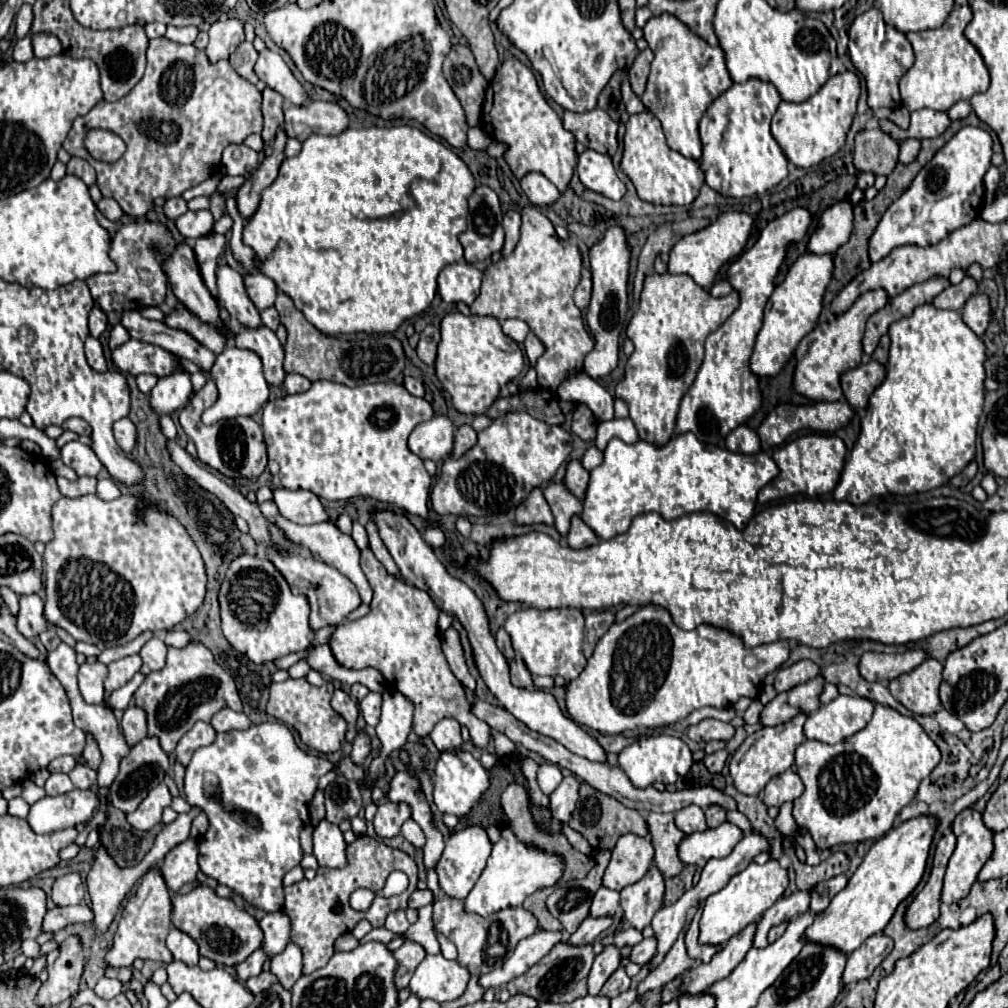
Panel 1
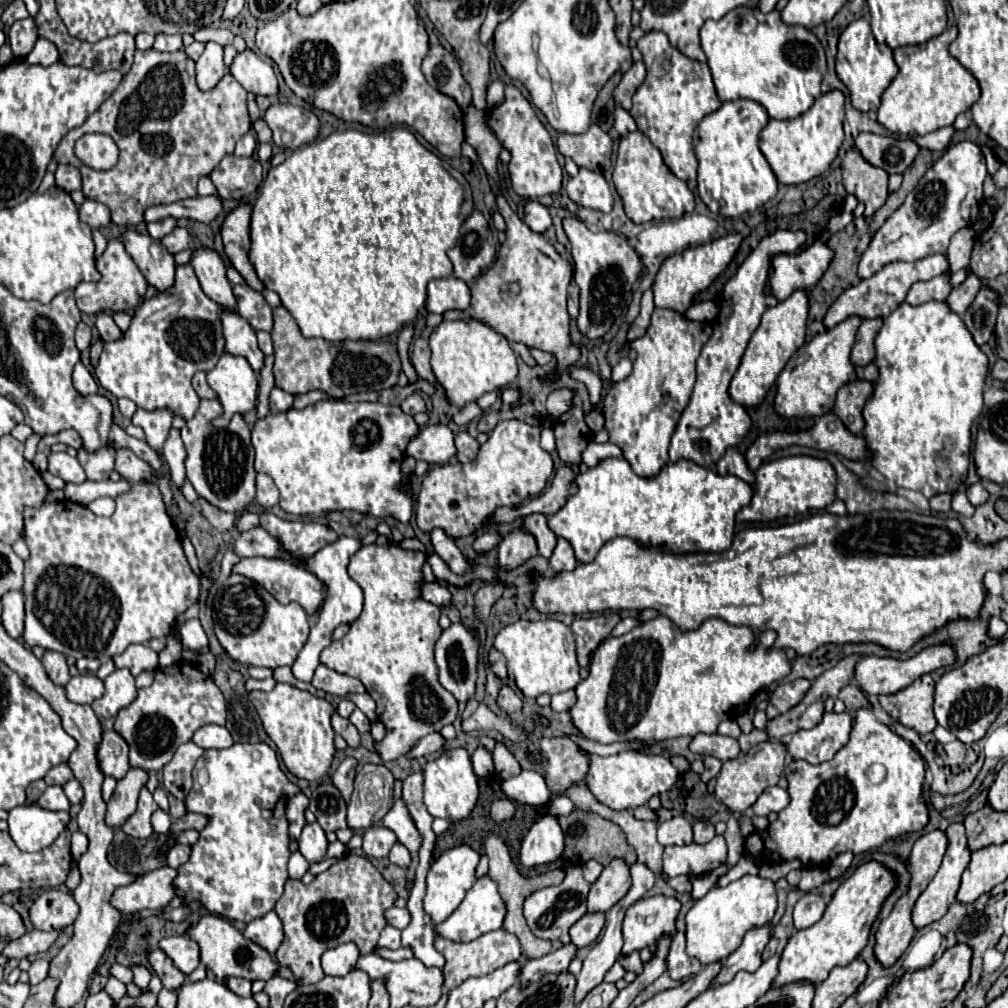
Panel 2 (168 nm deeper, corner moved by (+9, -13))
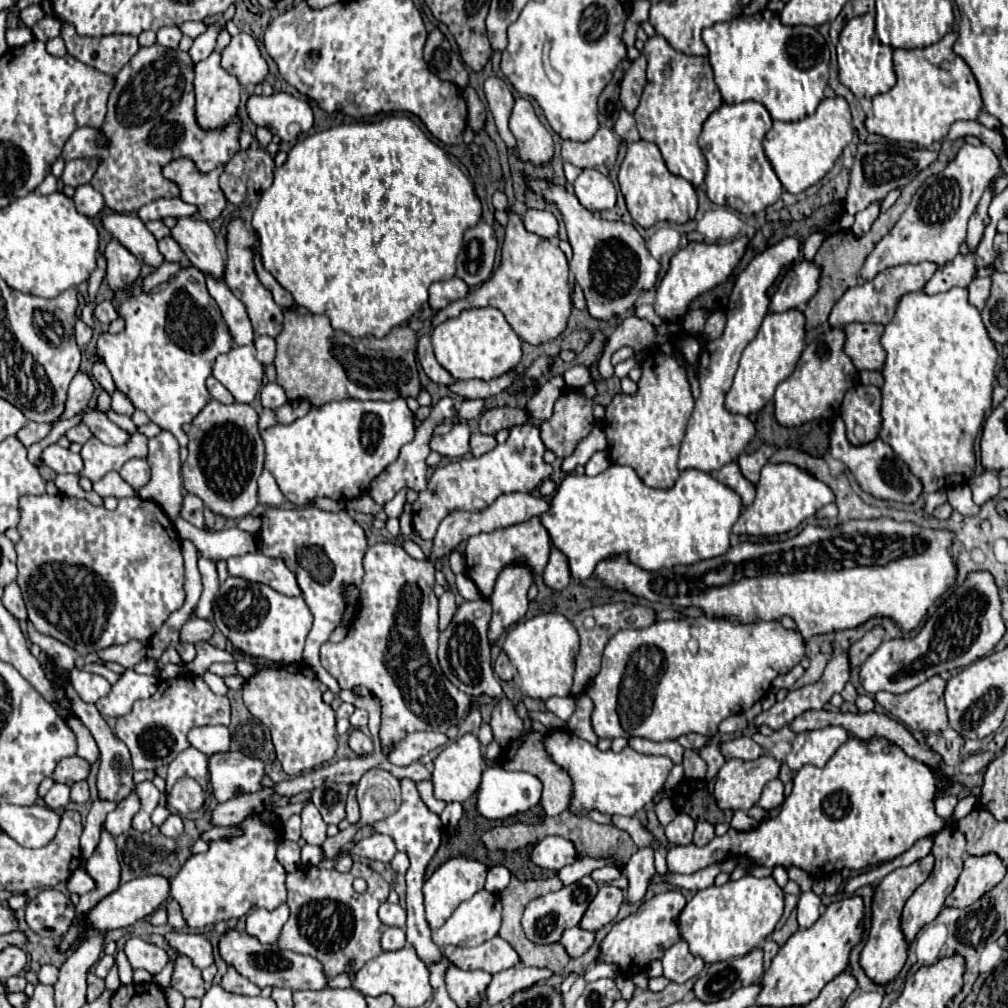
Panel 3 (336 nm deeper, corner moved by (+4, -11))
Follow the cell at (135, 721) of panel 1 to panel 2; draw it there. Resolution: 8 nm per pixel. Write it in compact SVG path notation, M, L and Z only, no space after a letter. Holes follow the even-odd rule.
M114 729L102 733L102 741L98 745L96 759L98 759L100 771L106 777L122 779L130 769L130 765L128 765L128 745Z

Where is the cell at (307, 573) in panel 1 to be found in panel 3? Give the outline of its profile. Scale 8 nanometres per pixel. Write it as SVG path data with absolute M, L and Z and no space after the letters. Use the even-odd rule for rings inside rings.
M249 553L243 557L229 557L227 569L229 569L229 575L233 577L265 583L275 591L279 591L281 595L287 595L287 597L301 595L295 573L281 559L273 559L263 553Z

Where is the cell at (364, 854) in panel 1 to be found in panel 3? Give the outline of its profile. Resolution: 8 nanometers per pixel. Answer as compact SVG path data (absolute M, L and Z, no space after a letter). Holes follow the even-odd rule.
M355 861L351 871L341 873L337 869L317 869L317 867L301 867L295 873L287 875L287 907L291 909L289 921L283 925L283 933L279 937L279 949L287 949L287 951L295 951L295 953L305 953L315 957L317 961L321 961L323 965L323 973L331 979L337 973L345 971L345 969L353 969L353 973L369 959L377 957L383 949L381 949L381 933L385 929L385 925L381 923L377 909L381 903L387 901L389 897L389 883L375 873L369 865ZM357 877L363 877L367 881L367 891L365 893L357 893L353 889L353 881ZM353 961L353 965L349 967L347 963Z

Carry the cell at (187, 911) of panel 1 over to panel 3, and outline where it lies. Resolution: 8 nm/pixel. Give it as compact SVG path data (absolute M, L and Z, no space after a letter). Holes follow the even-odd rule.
M229 929L219 939L219 955L227 965L233 965L243 977L247 977L257 987L289 987L293 991L297 989L323 989L327 987L327 977L323 975L321 963L313 959L311 955L301 955L293 951L281 951L273 945L263 945L251 935L241 935L235 929Z

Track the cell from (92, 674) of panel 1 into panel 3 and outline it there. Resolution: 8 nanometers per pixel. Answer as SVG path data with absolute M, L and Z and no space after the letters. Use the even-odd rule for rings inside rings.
M81 669L71 671L71 685L85 703L95 703L97 699L105 697L111 689L107 679L103 679L101 675L95 675L95 673L81 671Z

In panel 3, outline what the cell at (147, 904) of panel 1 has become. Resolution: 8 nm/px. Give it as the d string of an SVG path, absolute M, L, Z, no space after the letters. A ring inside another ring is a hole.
M177 955L173 959L171 987L177 989L183 997L197 997L197 999L201 999L201 993L205 993L201 971L191 965L189 957Z

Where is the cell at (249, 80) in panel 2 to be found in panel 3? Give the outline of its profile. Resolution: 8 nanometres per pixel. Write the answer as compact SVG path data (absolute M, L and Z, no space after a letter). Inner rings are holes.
M239 33L231 39L229 47L221 53L221 67L235 75L241 85L263 83L269 75L269 65L259 53L255 39L247 33Z

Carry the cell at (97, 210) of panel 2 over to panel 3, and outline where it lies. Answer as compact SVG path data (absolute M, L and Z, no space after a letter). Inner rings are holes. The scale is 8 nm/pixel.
M81 185L77 187L75 195L73 195L73 201L77 205L77 211L81 215L87 215L87 217L95 217L95 215L101 215L103 209L105 209L105 201L101 197L99 191L95 191L91 185Z

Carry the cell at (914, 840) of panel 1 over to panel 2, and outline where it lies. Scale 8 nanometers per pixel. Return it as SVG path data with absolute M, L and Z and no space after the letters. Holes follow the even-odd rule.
M870 861L862 867L858 867L854 871L854 875L838 887L832 901L828 903L822 919L808 929L796 931L788 939L788 943L780 955L778 975L776 975L772 987L782 987L782 985L798 983L798 981L818 985L828 977L832 967L848 965L850 961L854 961L860 955L860 951L864 949L864 945L868 943L870 927L872 927L874 919L878 917L884 899L894 889L894 885L896 885L894 875L886 867L882 867L878 861Z

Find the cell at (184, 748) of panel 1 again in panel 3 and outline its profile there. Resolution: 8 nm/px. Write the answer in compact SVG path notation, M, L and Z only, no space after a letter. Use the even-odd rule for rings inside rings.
M187 747L181 751L171 763L169 763L169 773L167 773L167 793L171 787L181 779L181 777L191 777L195 779L203 791L207 791L207 755L201 753L195 747Z

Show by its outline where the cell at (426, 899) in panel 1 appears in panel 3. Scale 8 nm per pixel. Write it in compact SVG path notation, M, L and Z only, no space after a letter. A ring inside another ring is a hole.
M383 903L379 907L379 919L385 923L385 925L393 925L393 927L401 927L405 929L405 919L407 919L407 913L401 905L393 905L393 903Z

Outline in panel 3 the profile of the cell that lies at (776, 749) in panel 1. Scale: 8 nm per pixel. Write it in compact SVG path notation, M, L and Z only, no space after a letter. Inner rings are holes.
M761 755L755 761L729 759L715 781L715 799L721 809L749 811L761 797L767 781L777 779L781 761Z

